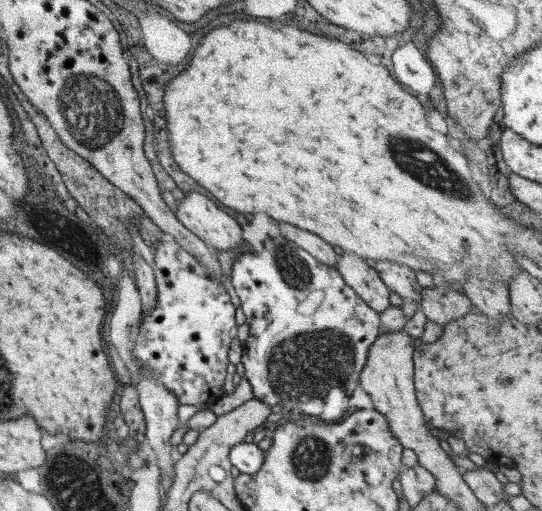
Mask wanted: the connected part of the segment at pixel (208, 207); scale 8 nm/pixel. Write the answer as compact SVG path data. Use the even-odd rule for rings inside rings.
M198 192L184 193L181 200L176 201L178 207L174 215L176 219L191 231L198 239L201 239L207 246L213 249L228 250L238 249L242 245L242 233L239 224L231 217L220 210L214 201L210 201Z

